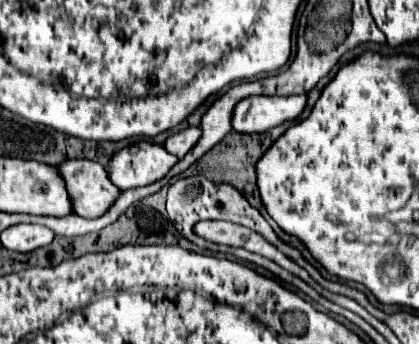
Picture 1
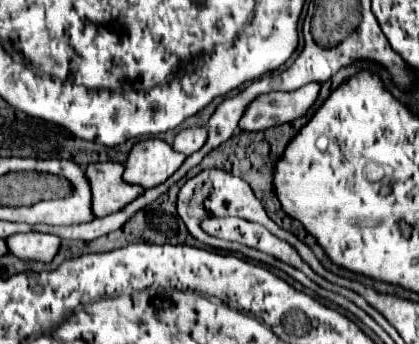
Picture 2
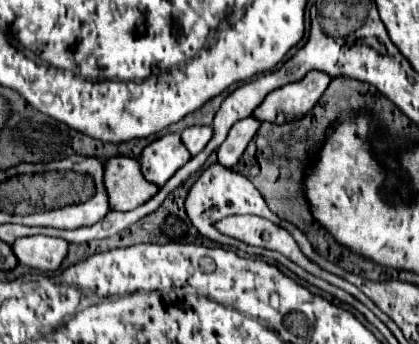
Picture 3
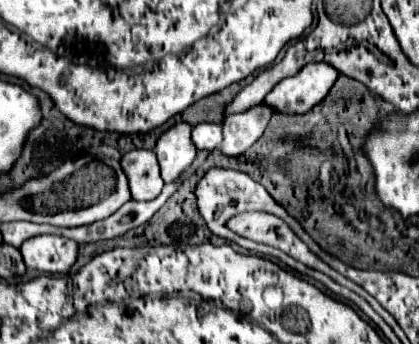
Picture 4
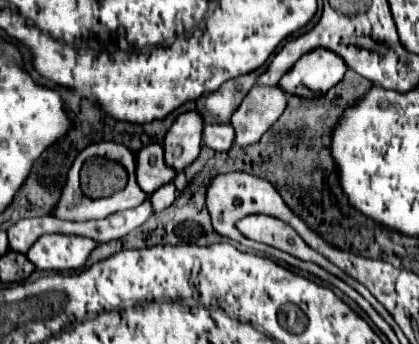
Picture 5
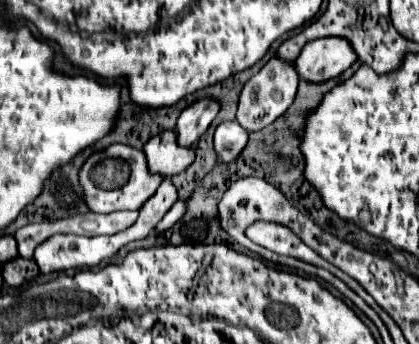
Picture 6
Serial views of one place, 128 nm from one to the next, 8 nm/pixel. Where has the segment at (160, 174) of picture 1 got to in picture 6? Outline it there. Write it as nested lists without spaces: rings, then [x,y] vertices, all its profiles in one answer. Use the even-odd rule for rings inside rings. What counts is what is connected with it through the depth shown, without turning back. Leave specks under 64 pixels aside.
[[[202,98],[192,102],[188,108],[182,110],[178,118],[178,144],[190,146],[200,140],[200,136],[208,130],[210,122],[220,112],[220,102],[212,98]]]

